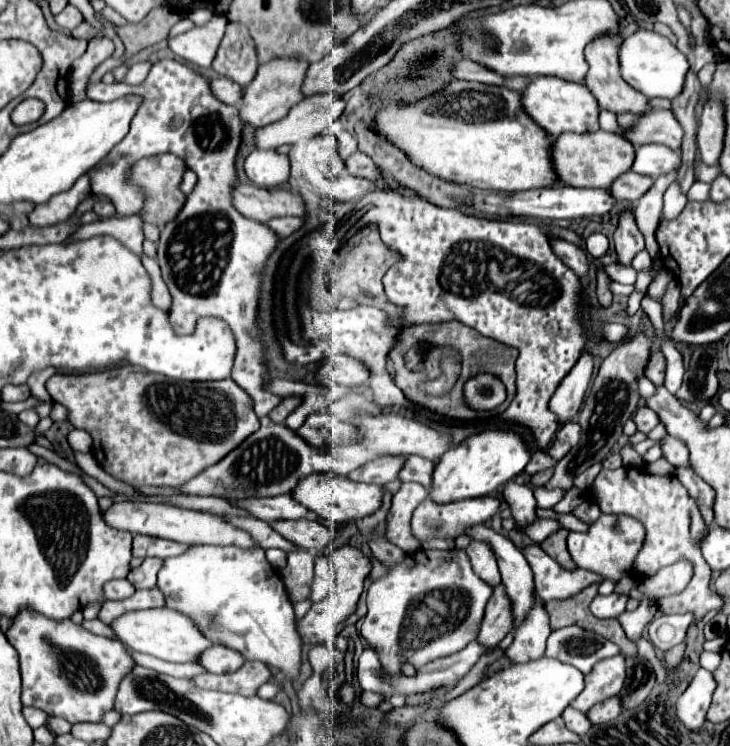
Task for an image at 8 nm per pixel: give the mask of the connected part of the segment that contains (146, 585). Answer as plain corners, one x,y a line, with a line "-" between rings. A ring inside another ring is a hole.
152,557
152,559
144,559
140,567
132,569
128,573
128,581
136,587
136,589
152,589
156,587
156,575
162,567
162,559
158,557

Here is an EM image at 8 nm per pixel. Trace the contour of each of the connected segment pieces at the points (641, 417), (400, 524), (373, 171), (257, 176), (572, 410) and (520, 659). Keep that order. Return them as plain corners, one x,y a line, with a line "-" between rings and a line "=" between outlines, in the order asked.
640,405
640,407
636,409
636,413
634,413
632,419
634,419
638,431
642,431
642,433
652,431
652,429
660,423
660,419
656,417
656,413
652,413
652,409
648,409
646,405
=
402,483
392,497
392,507
388,511
386,539
398,545
406,553
420,549
420,541
410,531
412,511
428,497
428,491
420,483
=
360,151
346,159
346,171
350,175
364,177
364,179
370,179
370,181
380,181
382,179
382,171
376,167
376,163
=
254,149
244,163
246,175
254,185
264,189
280,187
290,177
290,161
274,149
=
584,351
578,363
572,367
572,371
560,381
558,389
554,391
550,399
550,409
558,415
560,423
570,421
578,413
592,377
592,369
594,369
592,353
=
534,595
534,605
528,611
528,617
516,627
514,641
506,649
506,655
512,665
516,663
528,663
544,657
546,639
550,635
550,619
548,613
544,613
544,601

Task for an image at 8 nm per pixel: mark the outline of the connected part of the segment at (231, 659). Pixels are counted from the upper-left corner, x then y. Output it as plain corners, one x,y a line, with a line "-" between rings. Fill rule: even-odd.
212,645
196,657
196,663
202,665
208,673
230,673
244,663
244,657
238,651
228,649
224,645

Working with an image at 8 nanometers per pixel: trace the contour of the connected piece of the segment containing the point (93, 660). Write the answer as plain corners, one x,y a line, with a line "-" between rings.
28,609
12,619
6,637
20,653
22,705
44,709
48,715
64,717
72,725
102,723
104,713
114,707
120,681
136,667
120,641
94,635
70,619
54,621

